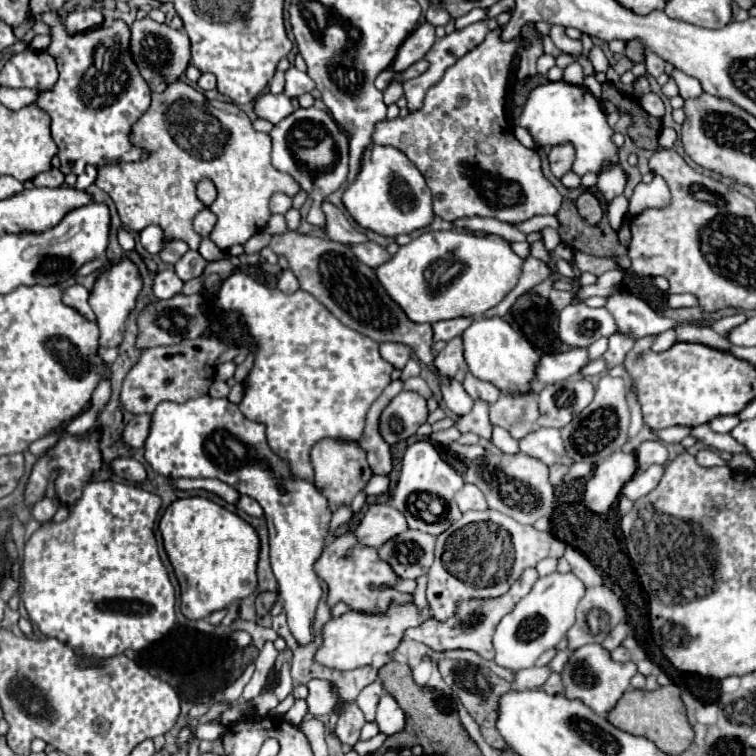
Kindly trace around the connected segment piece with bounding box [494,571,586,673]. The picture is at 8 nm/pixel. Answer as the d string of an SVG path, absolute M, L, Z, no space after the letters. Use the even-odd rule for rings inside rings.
M550 573L540 577L532 591L506 615L496 627L494 633L494 661L510 671L520 671L532 667L534 661L548 649L554 649L556 643L566 635L566 631L574 625L574 611L578 601L582 599L586 587L574 573Z

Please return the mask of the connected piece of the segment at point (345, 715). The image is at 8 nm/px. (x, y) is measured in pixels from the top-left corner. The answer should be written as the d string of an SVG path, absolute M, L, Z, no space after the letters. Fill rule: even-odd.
M350 703L342 711L334 731L336 731L336 735L338 735L338 739L342 743L348 743L350 747L354 747L358 743L358 739L360 739L360 729L364 727L364 723L366 723L366 719L364 719L360 707L356 703Z

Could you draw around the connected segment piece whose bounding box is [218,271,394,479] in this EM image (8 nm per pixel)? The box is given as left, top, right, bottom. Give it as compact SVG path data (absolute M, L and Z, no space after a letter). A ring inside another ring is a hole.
M234 271L222 281L218 291L218 307L222 311L240 311L258 343L256 363L244 381L246 399L238 405L240 411L248 419L266 425L270 447L290 463L296 477L310 479L312 445L324 437L358 439L366 425L366 413L390 383L394 367L380 357L378 343L340 323L330 311L326 311L326 307L322 307L322 303L318 303L318 299L302 289L292 295L284 295L278 289L268 289L256 283L242 271Z

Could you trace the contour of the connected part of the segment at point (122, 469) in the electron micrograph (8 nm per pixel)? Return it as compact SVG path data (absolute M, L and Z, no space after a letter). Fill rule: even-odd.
M118 459L118 463L112 463L112 469L118 477L130 481L130 483L144 483L146 481L146 471L144 465L136 459Z

